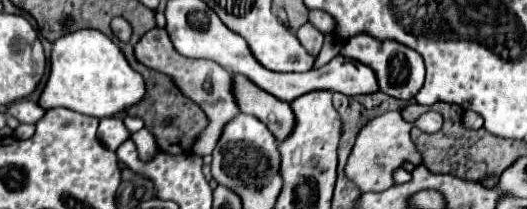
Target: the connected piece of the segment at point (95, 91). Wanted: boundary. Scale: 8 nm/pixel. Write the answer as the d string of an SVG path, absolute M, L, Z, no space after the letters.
M76 30L60 36L52 44L50 76L46 80L38 104L44 110L70 108L86 116L108 118L136 104L142 96L142 76L130 68L120 48L98 30Z

